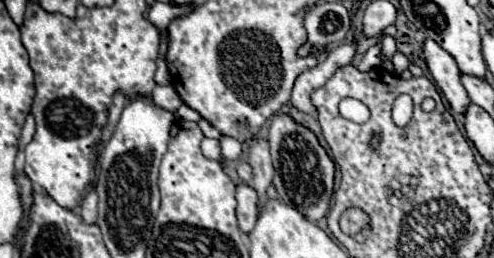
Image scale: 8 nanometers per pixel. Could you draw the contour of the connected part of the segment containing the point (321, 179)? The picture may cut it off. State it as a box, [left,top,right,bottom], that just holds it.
[269,113,335,223]

